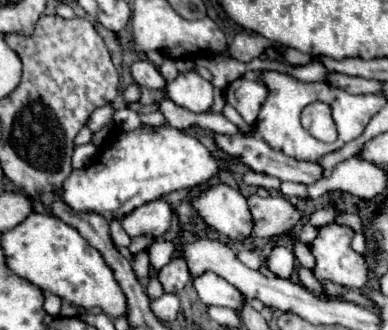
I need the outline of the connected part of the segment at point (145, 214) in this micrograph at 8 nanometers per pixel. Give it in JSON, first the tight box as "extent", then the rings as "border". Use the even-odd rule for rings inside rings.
{"extent":[122,200,172,238],"border":[[[154,200],[128,214],[122,220],[122,228],[130,238],[136,236],[158,238],[170,228],[170,220],[172,220],[172,208],[164,200]]]}

